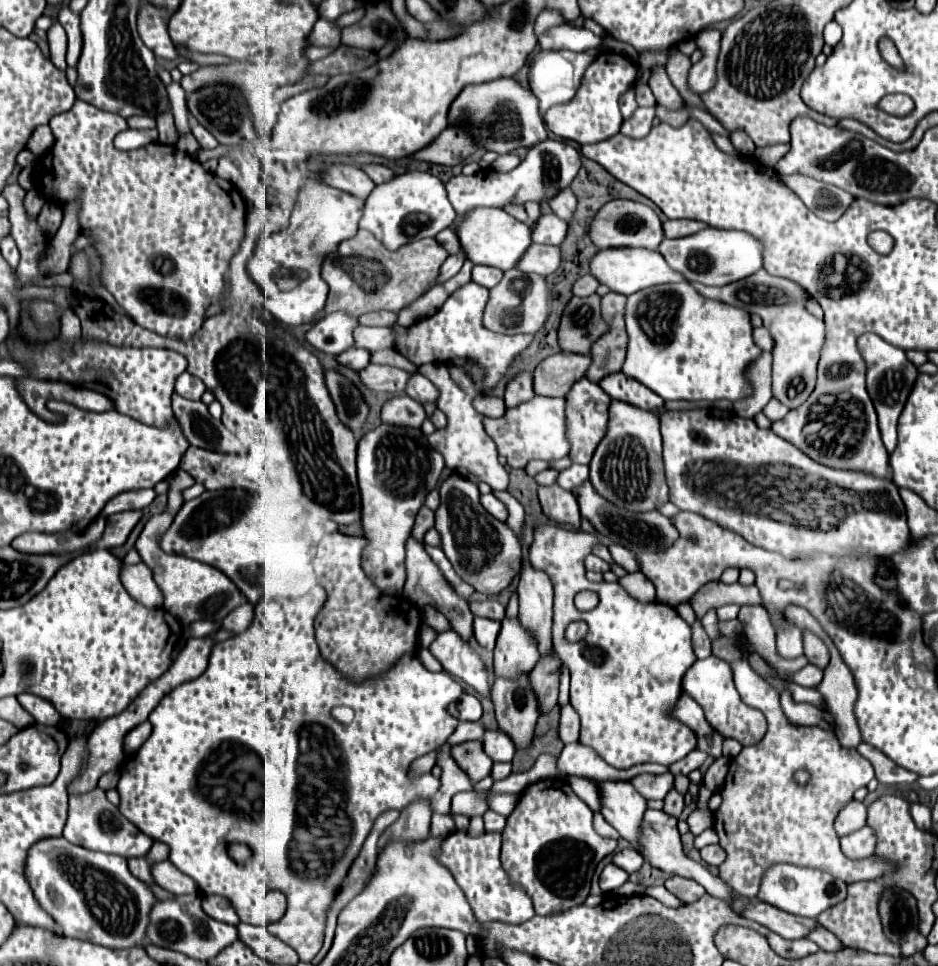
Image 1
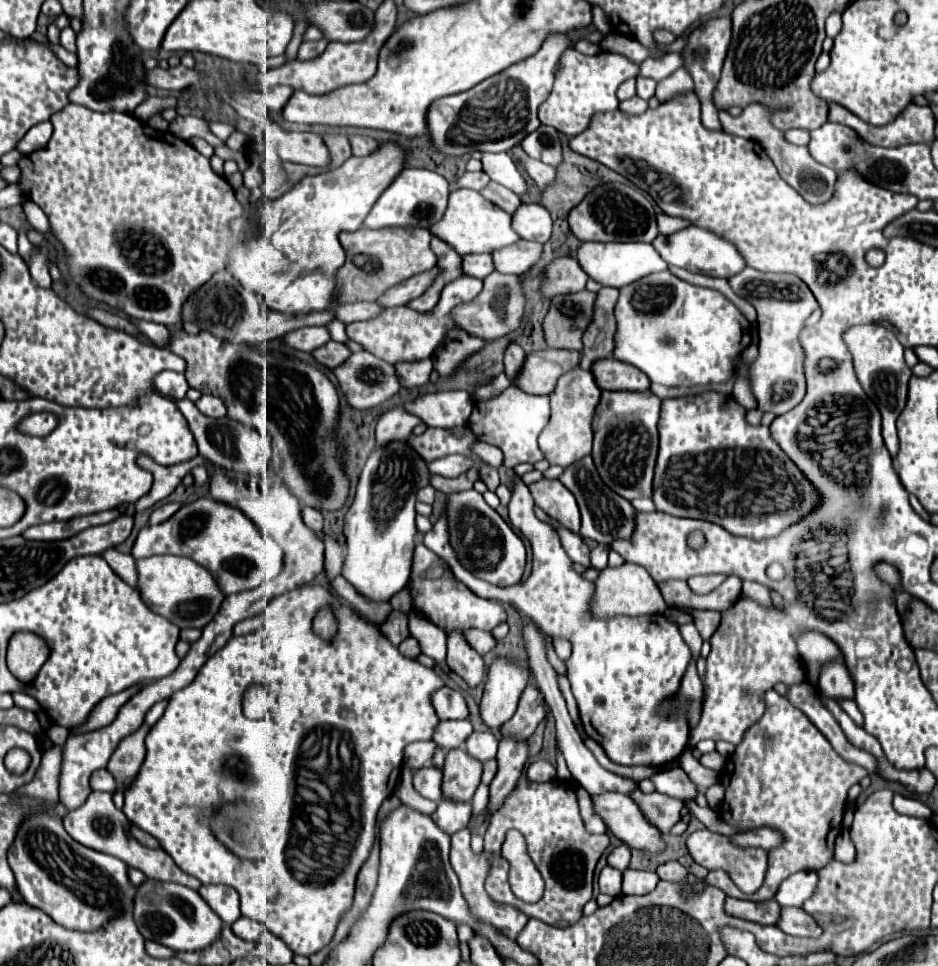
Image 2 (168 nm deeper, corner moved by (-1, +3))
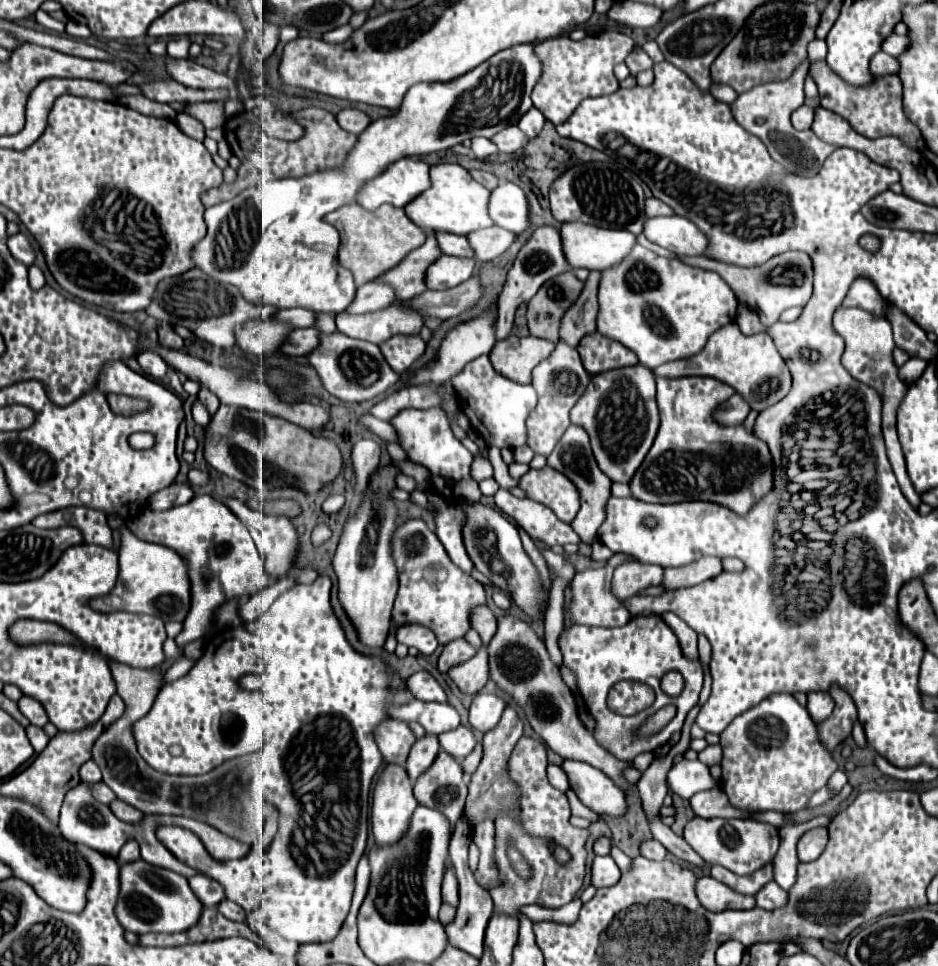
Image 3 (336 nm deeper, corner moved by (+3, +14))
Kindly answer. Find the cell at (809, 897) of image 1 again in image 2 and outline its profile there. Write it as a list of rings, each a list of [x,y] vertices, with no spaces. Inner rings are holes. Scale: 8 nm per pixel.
[[[795,872],[793,876],[781,882],[775,900],[781,906],[803,906],[803,902],[811,898],[815,884],[817,884],[815,872]]]

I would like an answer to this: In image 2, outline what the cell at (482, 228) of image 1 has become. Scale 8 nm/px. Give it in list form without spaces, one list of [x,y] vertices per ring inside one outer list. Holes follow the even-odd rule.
[[[457,188],[449,196],[449,204],[445,216],[429,228],[433,236],[441,236],[451,248],[457,248],[461,254],[477,254],[477,252],[493,252],[507,244],[519,240],[519,236],[511,228],[511,214],[503,212],[499,206],[485,200],[477,190]]]

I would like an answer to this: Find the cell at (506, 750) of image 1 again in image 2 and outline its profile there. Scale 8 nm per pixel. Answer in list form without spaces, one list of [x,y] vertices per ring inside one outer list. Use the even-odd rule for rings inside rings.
[[[473,732],[465,742],[465,752],[479,762],[487,762],[497,754],[497,738],[493,732]]]

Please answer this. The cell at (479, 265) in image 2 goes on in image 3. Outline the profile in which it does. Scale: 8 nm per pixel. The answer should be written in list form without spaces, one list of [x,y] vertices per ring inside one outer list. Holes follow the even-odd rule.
[[[437,233],[437,241],[441,241],[441,251],[445,255],[453,255],[453,257],[475,257],[475,251],[471,249],[467,237],[461,235],[451,235],[451,233]]]

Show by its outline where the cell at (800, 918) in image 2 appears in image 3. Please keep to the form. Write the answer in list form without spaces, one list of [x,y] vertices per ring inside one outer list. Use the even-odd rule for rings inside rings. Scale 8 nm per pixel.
[[[769,881],[769,885],[765,885],[755,897],[757,897],[757,907],[767,909],[767,911],[785,907],[789,901],[787,891],[783,891],[775,881]]]

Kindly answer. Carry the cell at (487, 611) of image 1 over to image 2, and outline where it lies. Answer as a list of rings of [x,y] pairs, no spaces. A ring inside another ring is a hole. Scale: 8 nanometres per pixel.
[[[423,544],[415,546],[409,594],[411,594],[413,610],[417,614],[425,616],[427,620],[431,620],[431,624],[435,624],[437,628],[441,628],[447,634],[449,632],[465,632],[469,628],[493,630],[495,626],[505,622],[505,610],[499,602],[485,600],[485,598],[479,598],[477,594],[473,594],[465,584],[461,584],[453,576],[451,568]]]

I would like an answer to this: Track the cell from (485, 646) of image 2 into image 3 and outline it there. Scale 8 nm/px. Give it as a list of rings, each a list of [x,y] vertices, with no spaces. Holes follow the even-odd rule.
[[[465,637],[453,639],[443,647],[443,653],[439,657],[437,667],[439,667],[439,671],[449,671],[449,667],[473,657],[473,653],[475,653],[475,647]]]

